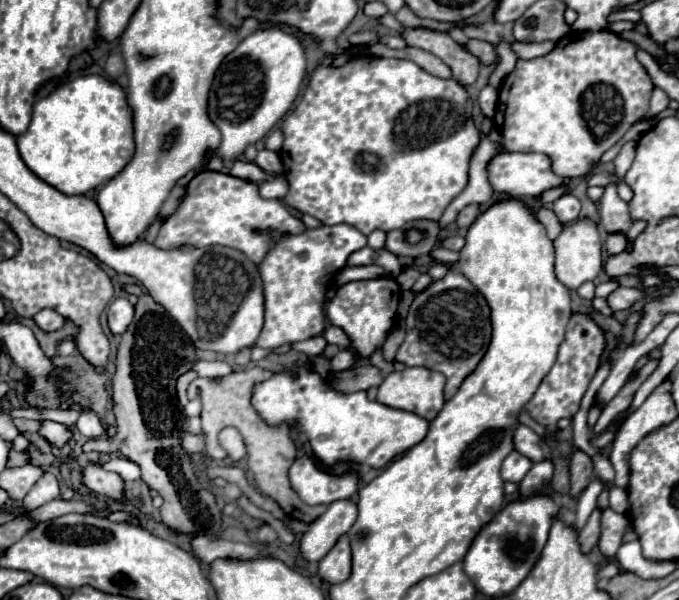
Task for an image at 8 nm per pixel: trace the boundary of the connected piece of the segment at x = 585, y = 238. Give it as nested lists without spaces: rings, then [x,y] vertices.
[[[578,220],[576,224],[566,224],[564,232],[554,240],[556,248],[556,278],[570,290],[580,284],[594,280],[602,270],[602,242],[592,220]]]

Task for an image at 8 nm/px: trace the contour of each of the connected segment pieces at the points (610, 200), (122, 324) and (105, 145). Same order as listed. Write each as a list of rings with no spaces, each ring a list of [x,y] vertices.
[[[612,182],[604,188],[604,196],[600,200],[600,220],[608,234],[614,234],[614,232],[628,234],[628,230],[632,226],[630,210],[628,210],[628,204],[618,198],[616,188],[618,188],[616,182]]]
[[[116,298],[108,306],[108,326],[112,334],[122,334],[128,324],[134,318],[134,306],[128,302],[128,298]]]
[[[80,76],[76,80],[64,82],[46,98],[36,100],[28,132],[24,136],[18,136],[16,144],[24,164],[40,180],[68,196],[86,194],[98,188],[102,182],[108,182],[112,176],[116,176],[134,154],[132,112],[126,104],[126,94],[118,84],[102,76]]]

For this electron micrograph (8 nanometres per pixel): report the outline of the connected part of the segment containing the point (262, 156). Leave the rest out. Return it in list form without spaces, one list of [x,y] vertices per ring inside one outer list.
[[[260,150],[258,156],[256,156],[256,160],[254,160],[254,164],[260,166],[266,174],[282,174],[284,172],[278,154],[270,152],[270,150]]]

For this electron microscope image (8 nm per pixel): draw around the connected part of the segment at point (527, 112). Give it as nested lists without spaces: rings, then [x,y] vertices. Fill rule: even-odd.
[[[572,30],[568,36],[564,36],[564,40],[560,40],[556,44],[556,48],[546,54],[546,56],[540,56],[540,58],[534,58],[534,60],[518,60],[514,72],[508,76],[506,82],[502,82],[500,86],[500,96],[498,96],[498,108],[496,108],[496,116],[494,116],[494,124],[498,128],[498,132],[502,134],[502,140],[504,140],[504,146],[510,150],[510,152],[540,152],[540,154],[546,154],[550,160],[552,160],[552,170],[562,176],[562,178],[578,178],[578,176],[586,176],[600,160],[600,156],[612,148],[624,134],[626,130],[642,120],[646,114],[648,114],[648,104],[650,104],[650,96],[652,96],[652,90],[654,90],[654,84],[648,76],[648,70],[638,62],[636,58],[636,52],[638,52],[638,46],[630,40],[624,40],[620,36],[616,36],[614,32],[610,30],[600,30],[600,32],[578,32],[578,30]]]

